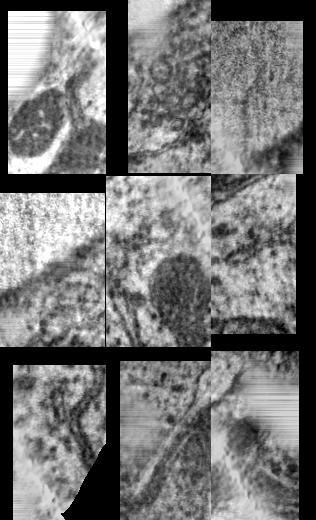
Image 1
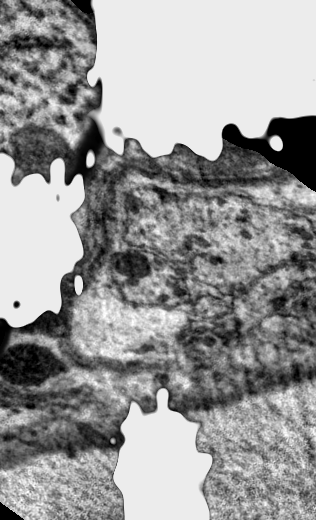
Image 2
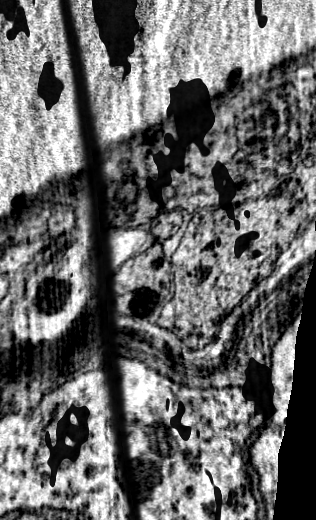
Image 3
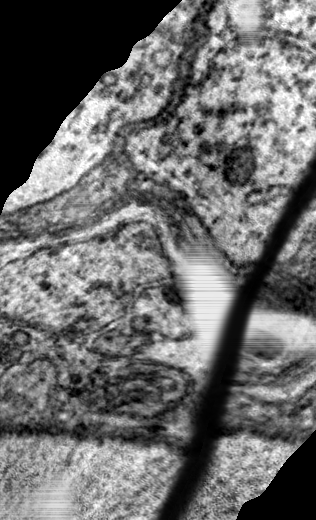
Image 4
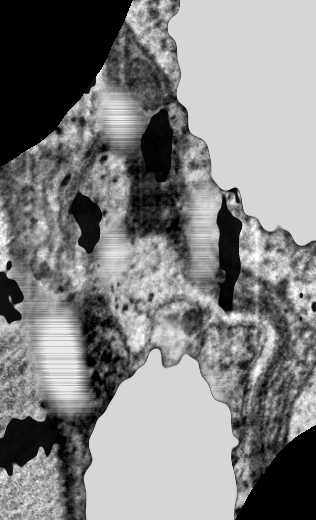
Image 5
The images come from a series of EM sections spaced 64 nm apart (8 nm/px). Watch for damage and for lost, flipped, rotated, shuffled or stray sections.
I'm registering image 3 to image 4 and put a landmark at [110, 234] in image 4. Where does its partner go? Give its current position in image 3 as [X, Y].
[219, 323]

